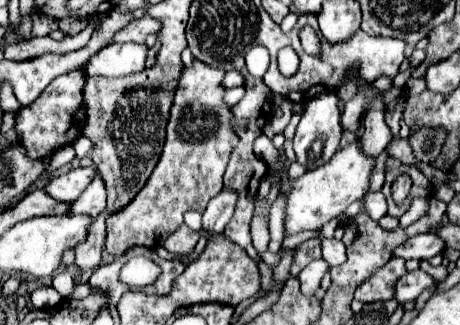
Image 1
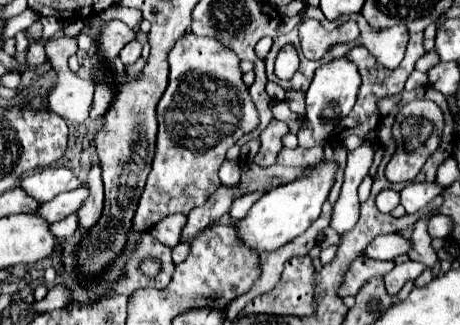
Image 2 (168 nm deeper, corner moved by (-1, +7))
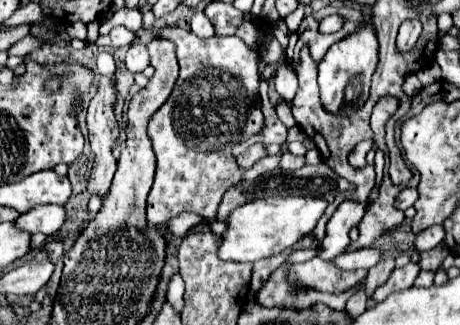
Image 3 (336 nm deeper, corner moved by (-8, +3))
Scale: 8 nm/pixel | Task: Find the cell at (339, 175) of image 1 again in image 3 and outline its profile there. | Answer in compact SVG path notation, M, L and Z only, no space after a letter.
M280 195L280 197L260 197L240 205L226 217L226 231L222 233L218 245L218 259L222 261L258 261L264 257L278 255L280 251L294 245L300 237L308 235L326 209L326 201L318 197L298 197L298 195Z

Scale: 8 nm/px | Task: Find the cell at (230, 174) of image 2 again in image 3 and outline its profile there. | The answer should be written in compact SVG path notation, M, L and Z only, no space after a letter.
M254 143L254 145L250 145L242 155L238 155L238 163L240 163L240 167L248 169L248 167L252 167L256 161L260 161L262 157L266 157L266 147L264 147L264 143Z

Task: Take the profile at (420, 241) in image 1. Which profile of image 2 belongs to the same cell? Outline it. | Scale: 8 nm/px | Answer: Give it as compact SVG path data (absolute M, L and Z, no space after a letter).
M379 235L367 249L365 255L373 257L373 259L381 259L381 261L389 261L395 259L403 253L407 253L413 247L411 239L405 239L401 235Z

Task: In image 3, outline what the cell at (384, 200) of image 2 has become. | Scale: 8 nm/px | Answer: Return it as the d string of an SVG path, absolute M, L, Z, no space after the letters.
M406 187L406 189L402 189L402 191L400 191L400 195L398 195L398 199L396 199L396 207L404 211L404 209L412 207L412 205L416 203L416 199L418 199L418 191L416 191L416 189Z

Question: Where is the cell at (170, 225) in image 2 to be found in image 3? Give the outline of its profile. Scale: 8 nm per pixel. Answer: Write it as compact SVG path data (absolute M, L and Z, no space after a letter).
M184 211L169 221L169 232L174 236L182 237L198 226L202 222L202 219L202 217L195 213Z

